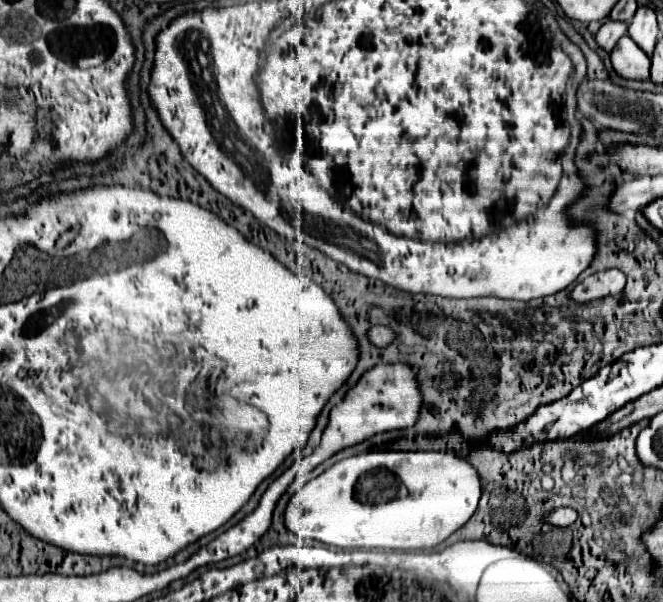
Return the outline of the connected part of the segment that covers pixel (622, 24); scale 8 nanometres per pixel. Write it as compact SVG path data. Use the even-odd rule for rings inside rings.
M607 19L601 29L597 31L595 39L599 43L599 47L603 47L605 51L611 51L615 47L615 43L627 33L627 21L613 21L613 19Z

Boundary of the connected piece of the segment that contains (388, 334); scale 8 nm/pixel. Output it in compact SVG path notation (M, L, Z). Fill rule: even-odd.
M375 325L375 327L371 327L371 331L369 331L369 339L371 339L371 343L375 343L377 347L389 347L395 339L397 339L397 335L395 335L395 331L391 329L391 327L383 327L383 325Z

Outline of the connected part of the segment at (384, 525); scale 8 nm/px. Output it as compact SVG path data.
M369 451L347 457L299 489L287 511L287 527L303 539L315 539L341 549L417 551L443 543L475 513L481 497L477 471L445 451Z

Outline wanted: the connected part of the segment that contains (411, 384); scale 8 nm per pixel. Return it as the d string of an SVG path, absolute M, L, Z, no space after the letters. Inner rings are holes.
M407 363L377 365L359 379L359 383L347 393L347 397L337 407L331 409L329 425L323 431L321 445L335 445L337 453L341 449L363 443L373 435L385 431L409 429L419 421L421 407L423 407L423 393L417 373L411 365Z

